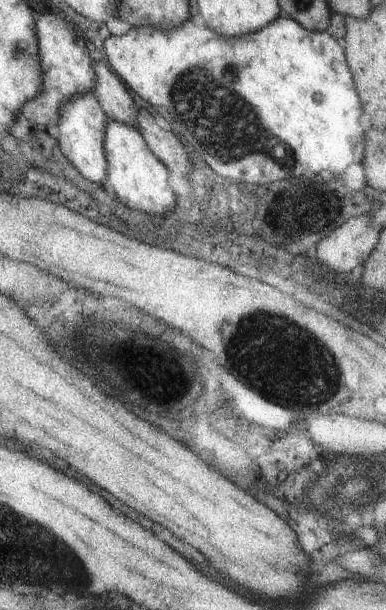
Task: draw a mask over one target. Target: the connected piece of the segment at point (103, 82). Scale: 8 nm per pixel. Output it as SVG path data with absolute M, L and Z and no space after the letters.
M101 61L93 62L93 71L95 78L91 93L104 114L113 121L130 125L137 130L136 113L139 108L130 96L130 92L126 90L127 86L124 86L124 83L118 80Z

